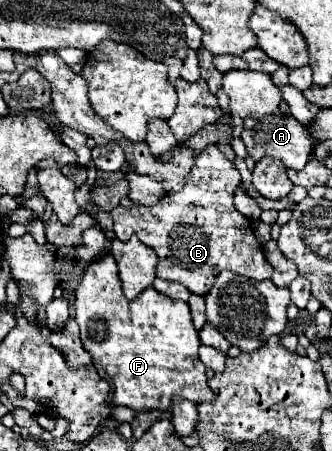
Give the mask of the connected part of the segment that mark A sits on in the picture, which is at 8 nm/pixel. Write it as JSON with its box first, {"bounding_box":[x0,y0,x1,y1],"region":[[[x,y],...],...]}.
{"bounding_box":[242,111,314,169],"region":[[[276,111],[262,119],[244,121],[242,141],[248,149],[248,155],[254,161],[260,161],[264,155],[270,155],[274,159],[280,159],[288,169],[302,169],[308,163],[308,157],[314,149],[314,141],[312,137],[308,137],[304,125],[298,123],[290,113],[282,113],[282,111]]]}

